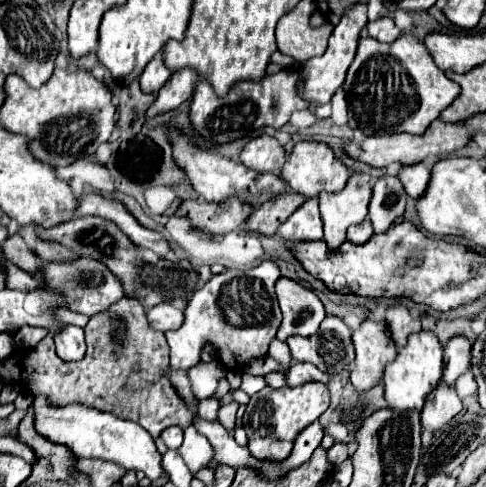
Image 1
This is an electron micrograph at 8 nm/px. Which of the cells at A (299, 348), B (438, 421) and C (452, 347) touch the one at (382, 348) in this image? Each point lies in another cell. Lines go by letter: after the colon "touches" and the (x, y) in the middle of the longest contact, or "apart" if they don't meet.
A: touches (354, 349)
B: apart
C: apart

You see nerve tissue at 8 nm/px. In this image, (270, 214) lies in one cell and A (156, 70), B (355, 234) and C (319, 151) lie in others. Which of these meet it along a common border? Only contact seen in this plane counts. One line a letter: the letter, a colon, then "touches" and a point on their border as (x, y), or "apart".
A: apart
B: apart
C: touches (298, 193)

